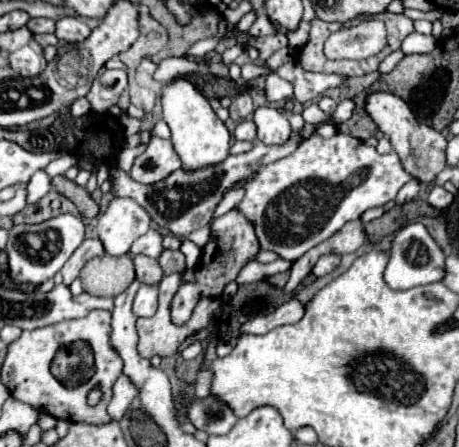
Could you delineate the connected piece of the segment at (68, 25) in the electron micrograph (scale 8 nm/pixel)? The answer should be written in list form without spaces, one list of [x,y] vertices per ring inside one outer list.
[[[68,17],[68,19],[58,19],[56,21],[56,37],[68,43],[80,43],[84,41],[92,31],[88,29],[84,19],[78,17]]]

